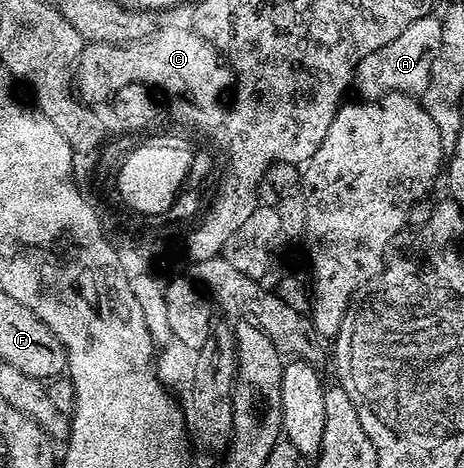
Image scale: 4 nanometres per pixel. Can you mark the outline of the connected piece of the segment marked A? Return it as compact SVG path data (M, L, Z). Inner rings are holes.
M438 16L421 18L416 24L408 24L404 32L392 44L384 44L384 48L376 48L358 62L352 83L353 89L359 90L361 97L366 100L382 98L397 90L402 94L413 94L415 96L425 95L430 83L430 69L434 63L435 56L442 47L442 19Z

